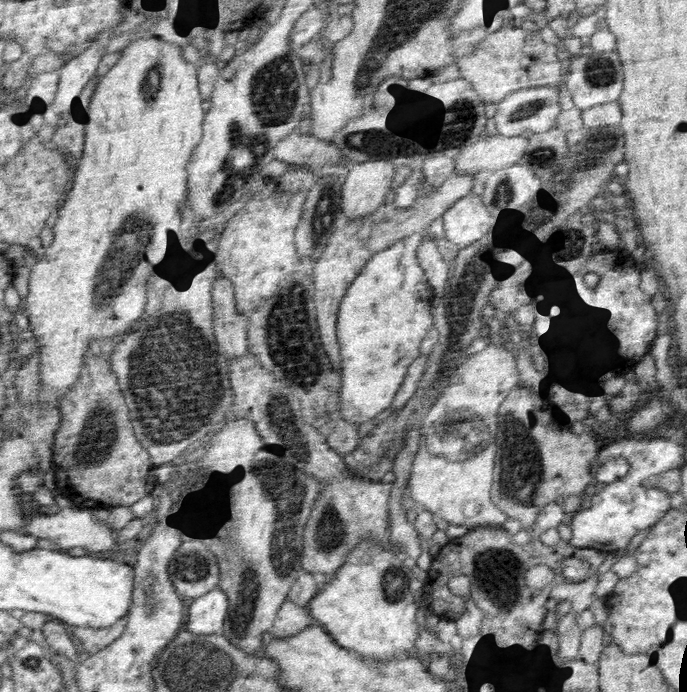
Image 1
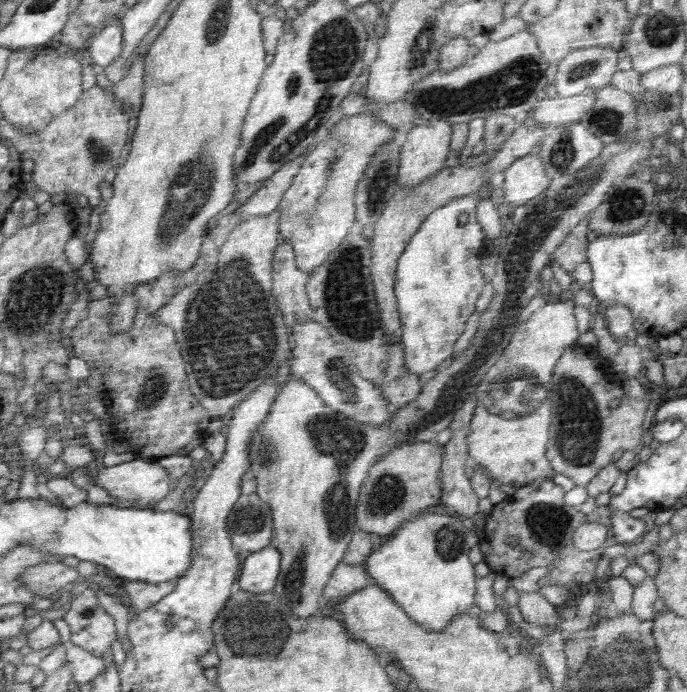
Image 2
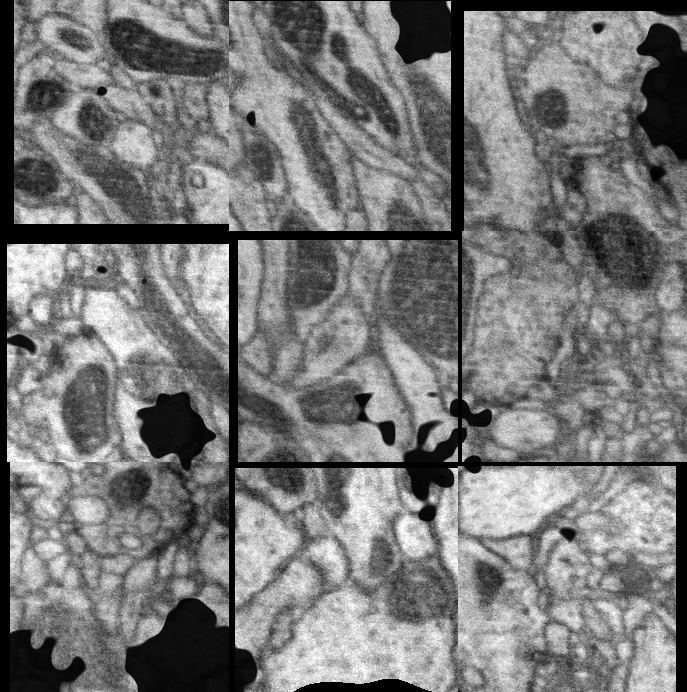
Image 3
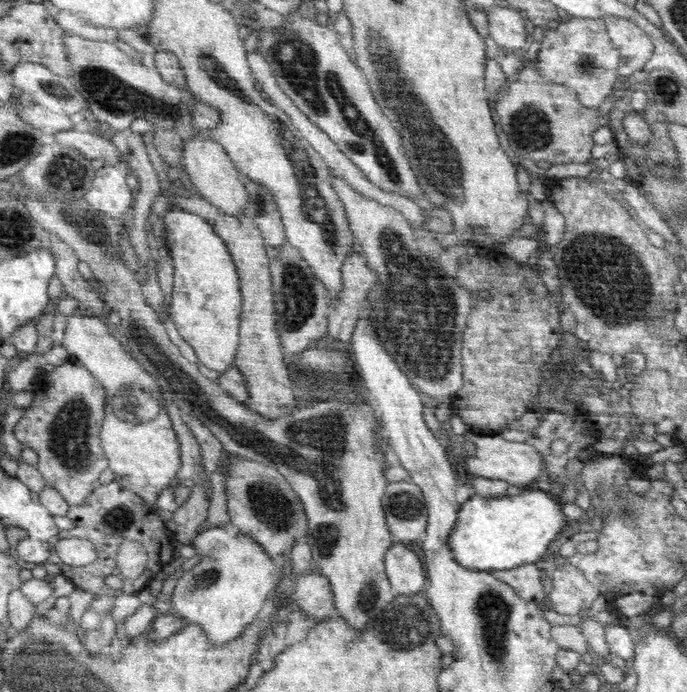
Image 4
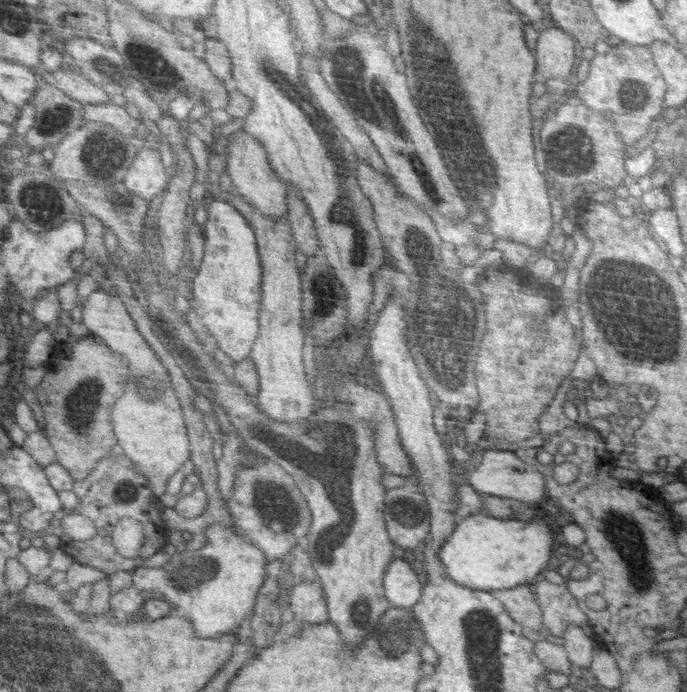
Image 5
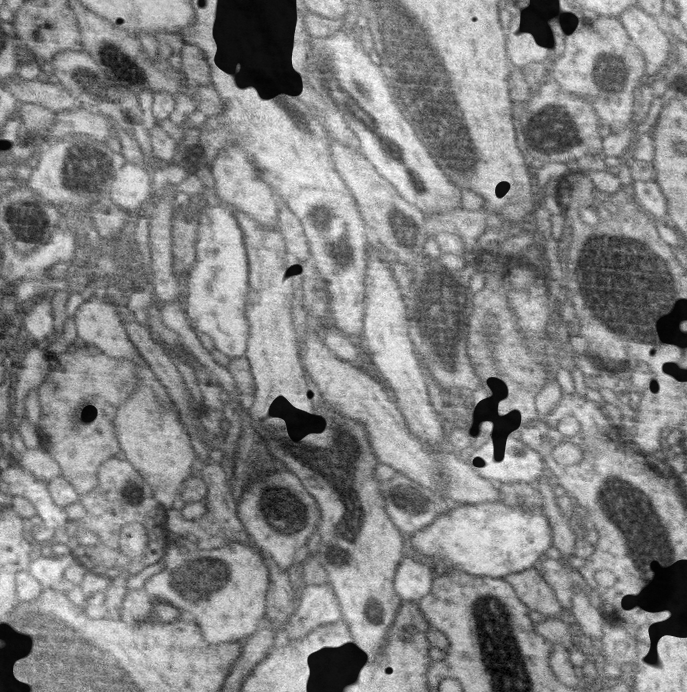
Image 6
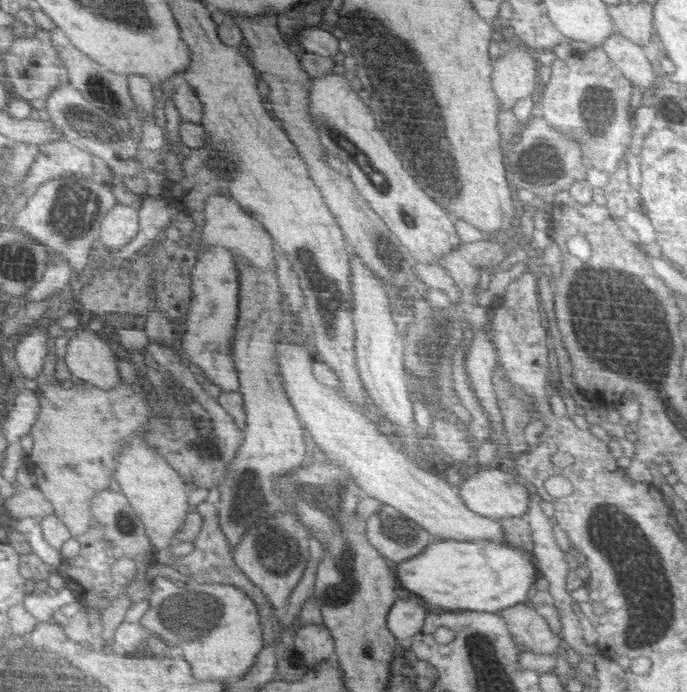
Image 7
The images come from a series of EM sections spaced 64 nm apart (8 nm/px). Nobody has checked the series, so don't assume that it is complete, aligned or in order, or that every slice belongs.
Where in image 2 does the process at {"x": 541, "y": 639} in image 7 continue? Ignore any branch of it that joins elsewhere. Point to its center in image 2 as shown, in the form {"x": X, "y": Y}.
{"x": 143, "y": 595}

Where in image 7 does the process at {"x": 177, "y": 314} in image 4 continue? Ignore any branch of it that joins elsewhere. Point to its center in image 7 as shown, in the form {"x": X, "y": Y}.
{"x": 209, "y": 327}

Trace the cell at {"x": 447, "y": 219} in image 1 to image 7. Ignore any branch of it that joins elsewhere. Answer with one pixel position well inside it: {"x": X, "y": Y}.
{"x": 121, "y": 226}

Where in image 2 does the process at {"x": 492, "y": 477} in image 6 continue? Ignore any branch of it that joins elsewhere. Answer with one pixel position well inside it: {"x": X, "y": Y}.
{"x": 144, "y": 481}

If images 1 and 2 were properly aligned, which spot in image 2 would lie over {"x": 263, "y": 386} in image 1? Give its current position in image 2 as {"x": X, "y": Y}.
{"x": 320, "y": 341}

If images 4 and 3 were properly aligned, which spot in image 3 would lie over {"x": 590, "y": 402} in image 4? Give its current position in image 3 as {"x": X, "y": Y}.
{"x": 602, "y": 370}

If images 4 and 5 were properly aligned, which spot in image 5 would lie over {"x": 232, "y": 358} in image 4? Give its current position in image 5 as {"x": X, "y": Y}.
{"x": 251, "y": 350}

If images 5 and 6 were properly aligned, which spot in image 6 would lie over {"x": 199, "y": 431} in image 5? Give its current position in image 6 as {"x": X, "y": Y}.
{"x": 200, "y": 434}

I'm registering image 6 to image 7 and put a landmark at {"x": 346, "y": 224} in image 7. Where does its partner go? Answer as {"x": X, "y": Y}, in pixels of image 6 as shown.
{"x": 355, "y": 190}

